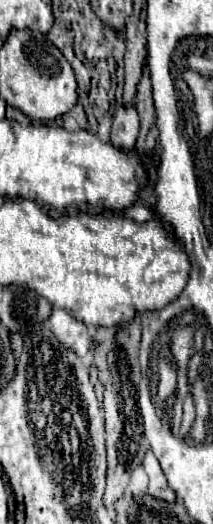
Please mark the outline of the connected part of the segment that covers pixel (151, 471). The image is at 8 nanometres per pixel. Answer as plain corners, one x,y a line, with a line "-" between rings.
147,450
147,454
145,454
143,468
145,468
147,476
149,476
149,494
159,498
159,500
165,500
165,502
173,504
175,502
175,492
167,484
167,478
165,478
165,474
163,474
163,470
161,470
161,466
159,466
159,462
153,456
151,450

